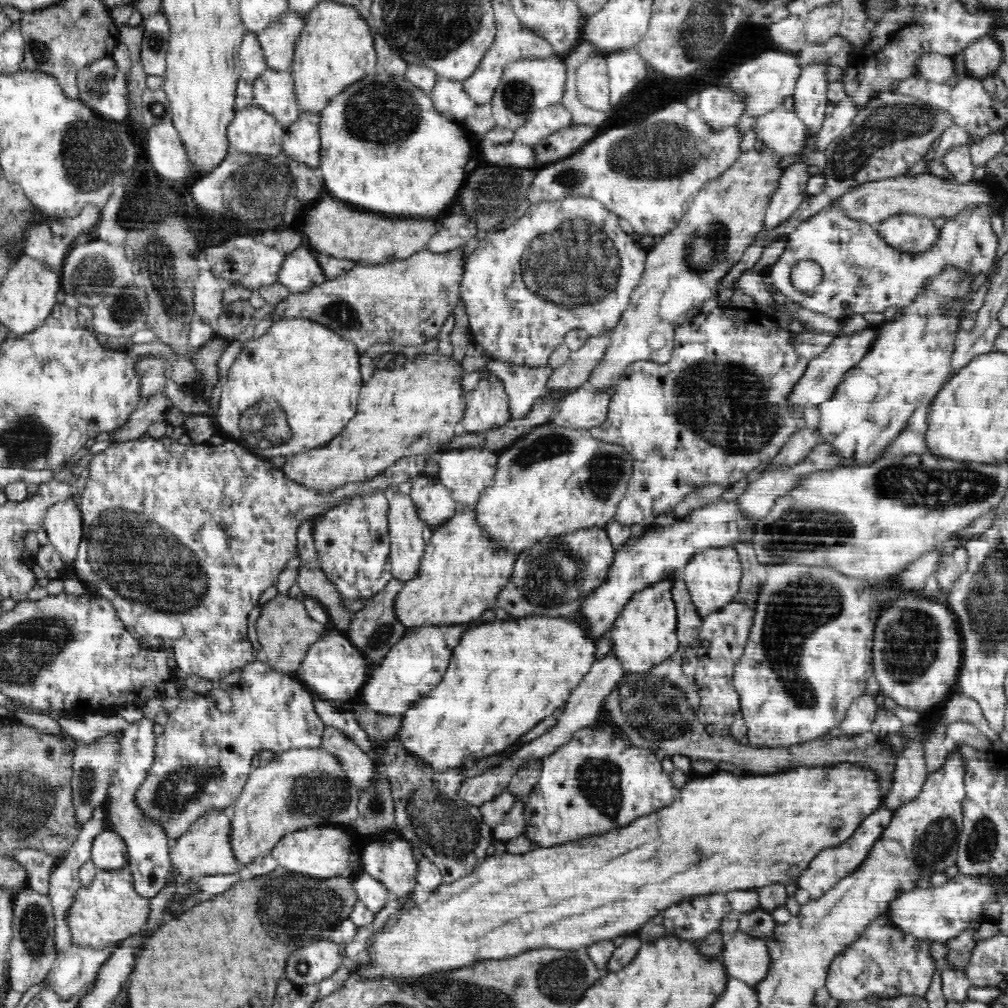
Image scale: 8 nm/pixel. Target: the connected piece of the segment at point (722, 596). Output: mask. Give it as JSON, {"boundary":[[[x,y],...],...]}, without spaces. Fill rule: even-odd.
{"boundary":[[[732,545],[716,547],[703,550],[692,557],[692,560],[685,566],[685,585],[691,594],[694,606],[696,606],[698,612],[705,617],[706,615],[718,612],[727,604],[736,602],[743,574],[743,560],[741,559],[739,550]]]}

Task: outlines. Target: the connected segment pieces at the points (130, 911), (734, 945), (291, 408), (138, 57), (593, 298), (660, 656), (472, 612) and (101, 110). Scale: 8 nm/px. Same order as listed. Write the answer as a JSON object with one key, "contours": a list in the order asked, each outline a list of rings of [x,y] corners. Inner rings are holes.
{"contours":[[[[128,862],[116,870],[99,870],[90,886],[80,887],[76,902],[70,909],[73,944],[108,948],[116,947],[122,941],[138,936],[147,924],[150,899],[136,890],[133,872]]],[[[740,930],[728,938],[720,958],[732,979],[754,986],[768,976],[772,962],[765,939]]],[[[308,317],[280,318],[267,328],[265,334],[248,341],[233,362],[223,385],[219,409],[213,416],[219,430],[253,455],[268,459],[274,456],[293,456],[328,445],[356,414],[356,404],[363,385],[361,356],[362,352],[359,352],[353,340],[344,338],[329,326]],[[280,410],[286,412],[284,422],[280,420]]],[[[160,10],[143,16],[140,27],[138,54],[131,55],[132,64],[138,63],[146,76],[162,76],[167,73],[167,50],[169,47],[169,24]]],[[[569,195],[568,197],[554,201],[539,201],[532,203],[524,215],[515,220],[506,230],[496,233],[488,233],[478,247],[469,255],[465,266],[465,273],[461,284],[462,301],[466,305],[469,316],[470,334],[477,342],[489,351],[492,358],[503,363],[512,363],[530,368],[540,368],[549,363],[549,356],[558,342],[565,340],[566,333],[572,328],[585,328],[590,335],[608,330],[618,322],[618,318],[629,306],[632,294],[639,285],[644,274],[647,250],[624,233],[617,224],[617,216],[606,210],[598,201],[584,196]]],[[[673,577],[655,582],[642,588],[632,596],[622,612],[617,616],[609,635],[613,640],[613,650],[622,659],[626,671],[645,672],[656,664],[664,663],[678,650],[678,615],[675,601],[676,579]]],[[[477,503],[461,505],[458,512],[449,518],[444,524],[438,525],[432,528],[431,542],[426,546],[425,555],[422,559],[422,572],[419,579],[405,584],[405,587],[397,594],[396,599],[396,614],[397,617],[402,621],[402,624],[406,628],[411,627],[421,627],[422,625],[432,625],[432,624],[462,624],[468,623],[477,619],[485,610],[492,609],[497,604],[497,598],[499,592],[503,589],[503,586],[510,580],[516,561],[518,552],[510,552],[510,548],[506,548],[503,544],[500,544],[490,533],[483,524],[479,521],[479,516],[477,513]]],[[[113,58],[97,60],[81,68],[77,74],[79,102],[88,107],[101,120],[122,124],[128,116],[128,88],[126,76],[118,70]]]]}

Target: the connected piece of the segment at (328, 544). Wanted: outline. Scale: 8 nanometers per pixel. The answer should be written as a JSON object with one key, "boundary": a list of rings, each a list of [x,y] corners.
{"boundary":[[[378,489],[356,496],[344,496],[326,512],[320,512],[309,520],[320,571],[348,602],[366,602],[382,592],[392,580],[389,510],[390,503],[384,490]]]}

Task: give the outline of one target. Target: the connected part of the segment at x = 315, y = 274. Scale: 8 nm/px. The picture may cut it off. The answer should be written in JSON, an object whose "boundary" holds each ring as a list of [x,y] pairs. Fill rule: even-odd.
{"boundary":[[[307,245],[285,253],[278,270],[276,280],[288,287],[292,293],[303,293],[325,281],[324,273],[312,257]]]}

